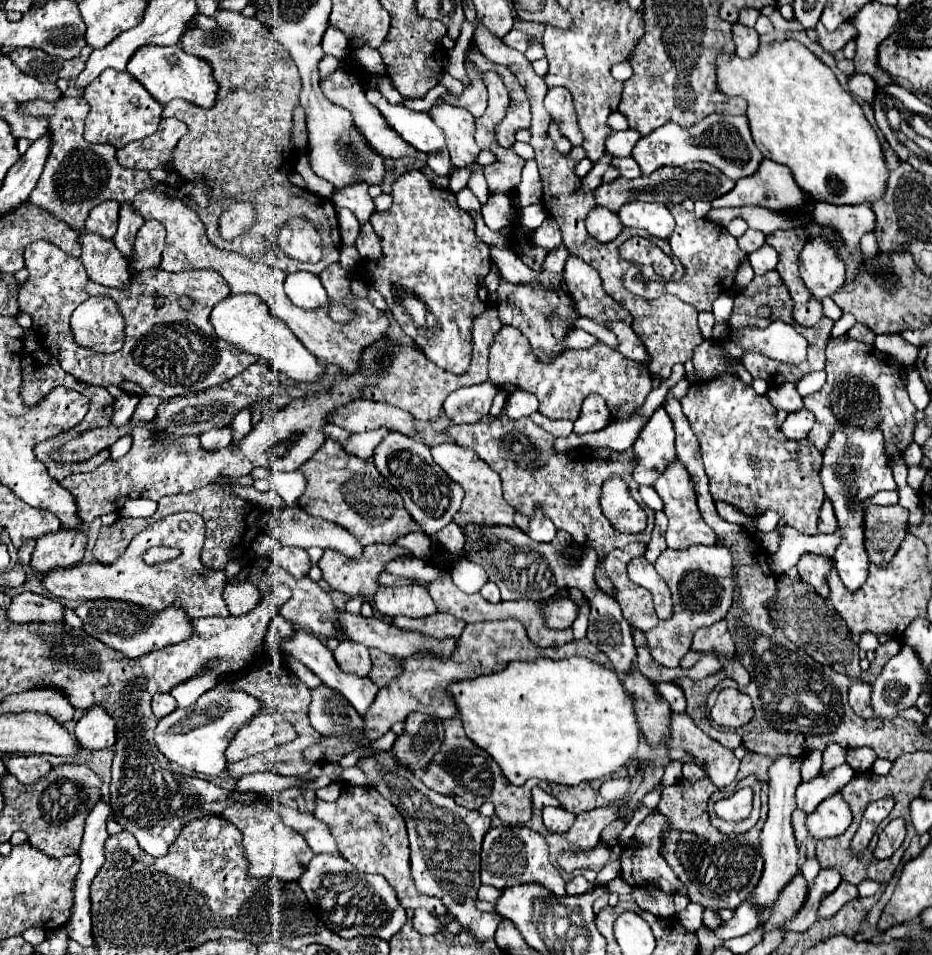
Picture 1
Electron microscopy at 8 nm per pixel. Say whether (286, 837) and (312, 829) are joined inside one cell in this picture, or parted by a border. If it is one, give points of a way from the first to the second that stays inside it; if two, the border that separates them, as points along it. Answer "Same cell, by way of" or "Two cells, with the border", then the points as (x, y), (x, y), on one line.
Two cells, with the border (274, 801), (275, 811), (279, 813), (280, 820), (283, 820), (285, 825), (293, 828), (296, 832), (300, 832), (315, 854)

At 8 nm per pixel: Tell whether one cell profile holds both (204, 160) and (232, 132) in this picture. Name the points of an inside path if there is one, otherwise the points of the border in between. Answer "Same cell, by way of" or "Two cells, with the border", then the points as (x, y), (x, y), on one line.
Same cell, by way of (214, 155)

